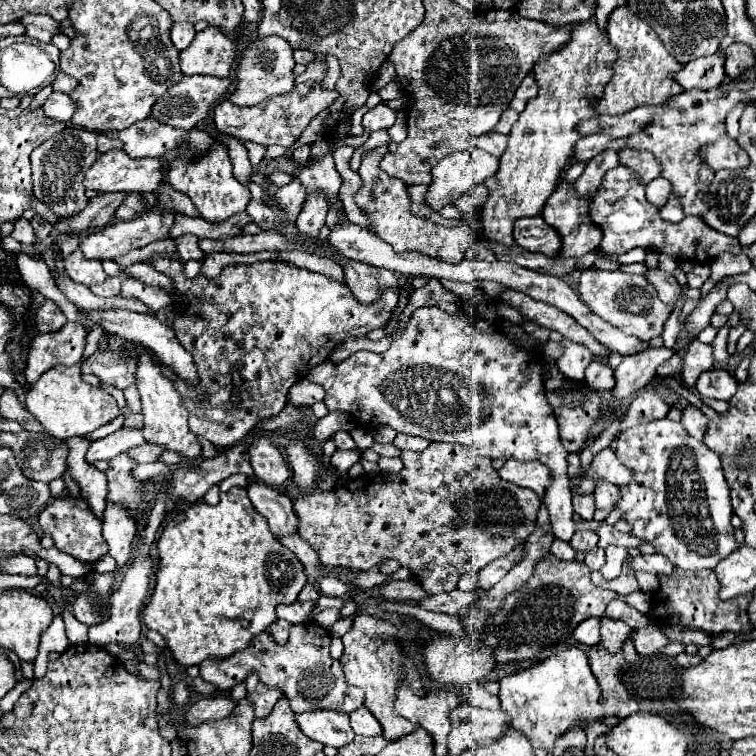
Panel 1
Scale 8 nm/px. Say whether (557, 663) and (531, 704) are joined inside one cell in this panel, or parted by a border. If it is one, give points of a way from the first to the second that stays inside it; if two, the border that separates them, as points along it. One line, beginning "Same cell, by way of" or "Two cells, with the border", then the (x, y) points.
Same cell, by way of (537, 704)

